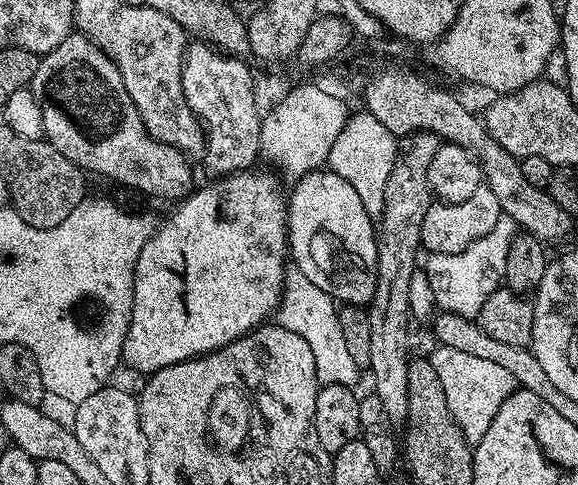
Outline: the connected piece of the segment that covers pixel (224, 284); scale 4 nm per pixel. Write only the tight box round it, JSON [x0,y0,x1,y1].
[122,168,288,376]

